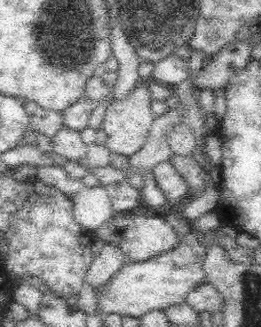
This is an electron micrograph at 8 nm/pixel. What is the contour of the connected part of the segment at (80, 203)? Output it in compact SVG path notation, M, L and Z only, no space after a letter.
M86 186L72 196L74 217L81 227L95 232L103 223L115 216L108 188Z

